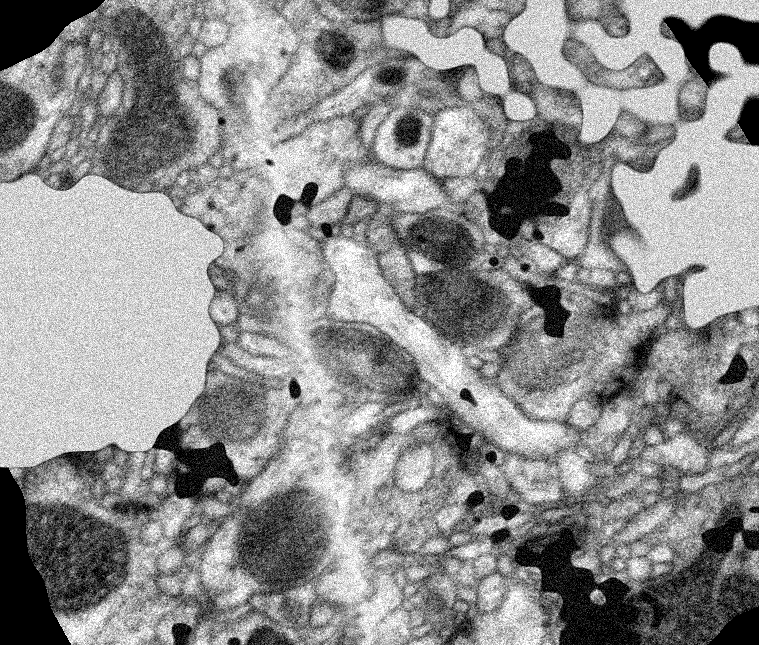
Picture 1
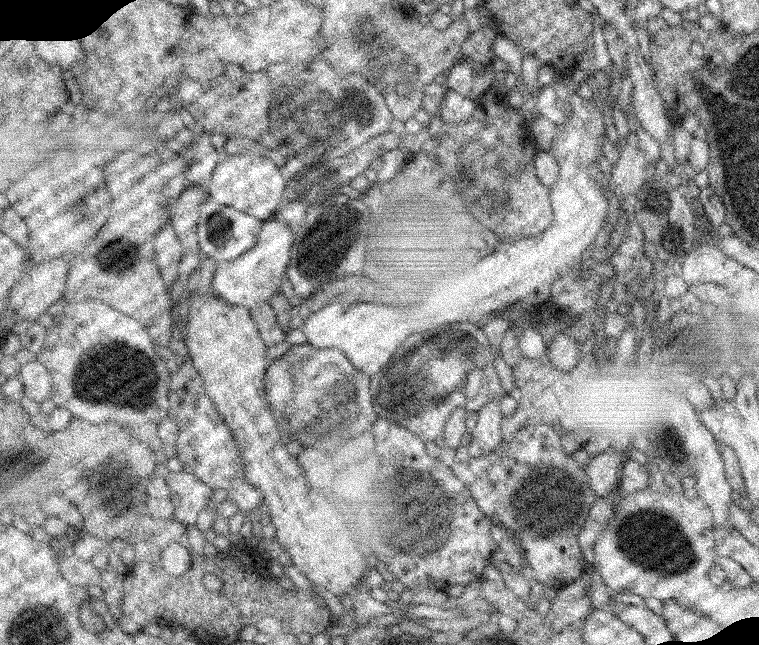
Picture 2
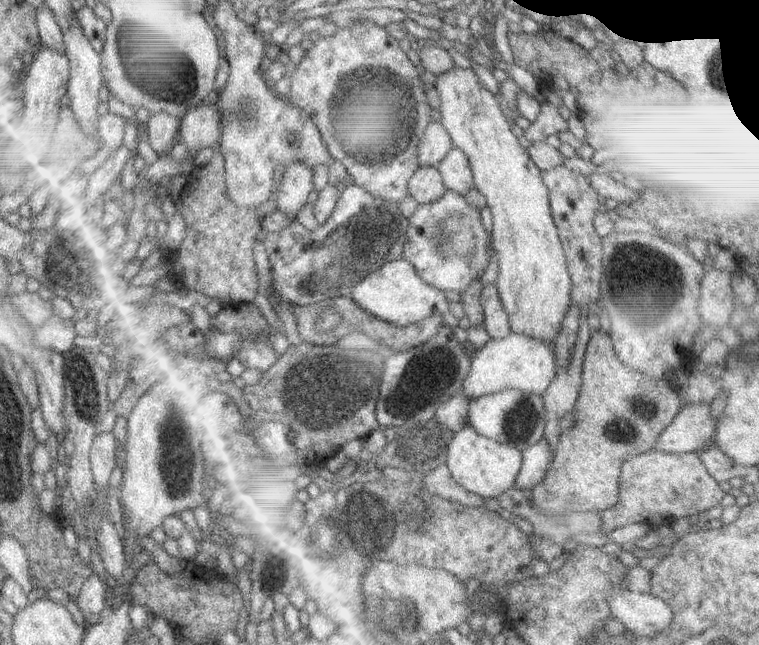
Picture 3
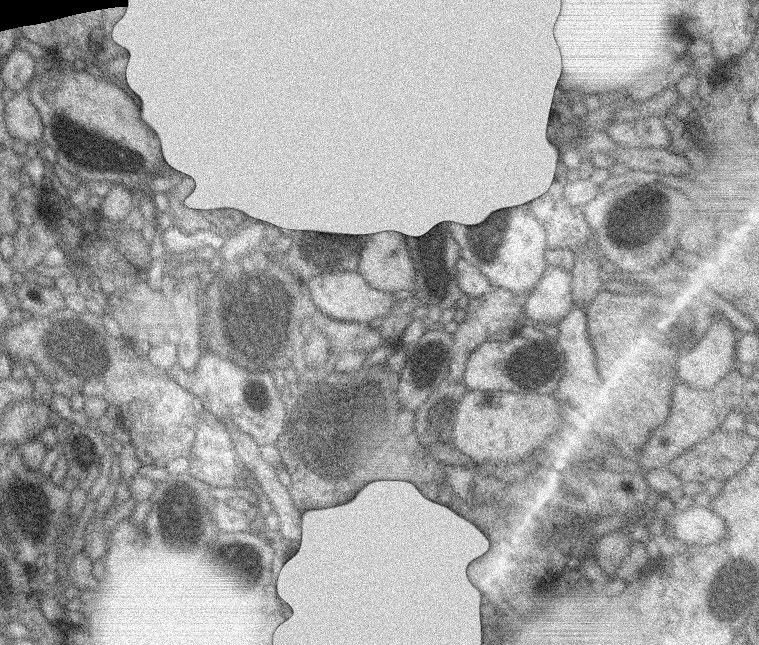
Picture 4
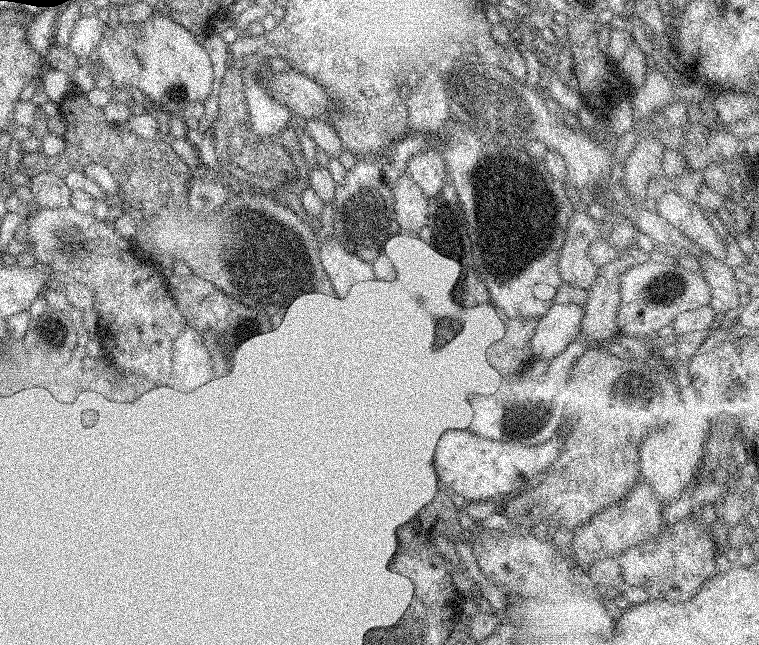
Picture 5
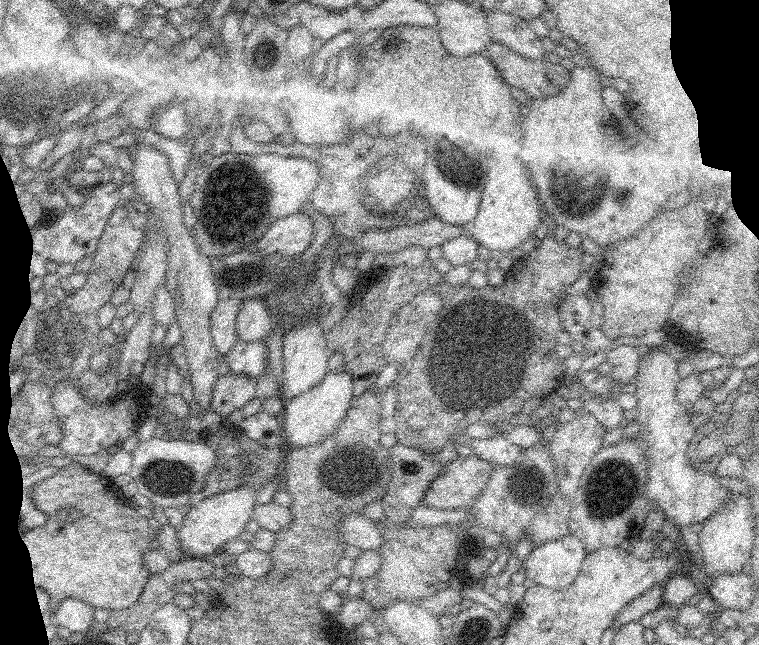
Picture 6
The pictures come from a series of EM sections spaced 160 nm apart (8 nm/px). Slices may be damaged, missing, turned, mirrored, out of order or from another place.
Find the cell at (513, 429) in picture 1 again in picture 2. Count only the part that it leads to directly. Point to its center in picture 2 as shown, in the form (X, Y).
(510, 275)

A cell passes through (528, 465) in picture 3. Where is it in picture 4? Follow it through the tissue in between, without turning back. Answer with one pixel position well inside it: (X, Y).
(575, 393)

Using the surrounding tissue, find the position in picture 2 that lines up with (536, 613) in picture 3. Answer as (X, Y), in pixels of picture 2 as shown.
(165, 40)

